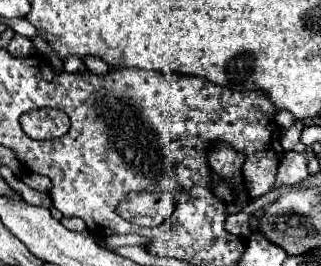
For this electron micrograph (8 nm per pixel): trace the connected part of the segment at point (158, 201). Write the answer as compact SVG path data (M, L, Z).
M131 193L117 211L137 225L159 225L171 217L175 201L169 193Z

